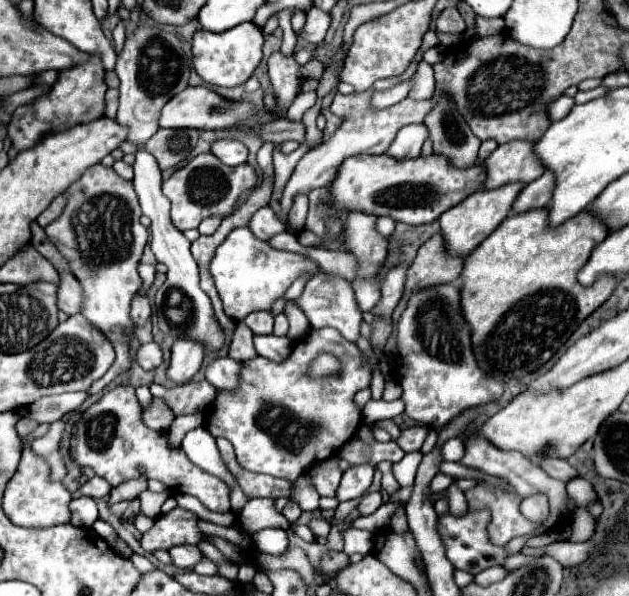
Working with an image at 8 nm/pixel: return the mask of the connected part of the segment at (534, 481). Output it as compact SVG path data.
M473 437L473 439L469 439L467 445L465 445L465 457L461 459L461 465L475 467L475 469L479 469L479 471L483 471L483 473L487 473L487 475L495 475L495 477L505 479L505 481L515 489L515 493L521 495L521 497L531 497L531 495L535 495L535 493L543 493L543 495L549 497L550 515L548 519L543 525L539 525L539 529L537 529L535 533L516 537L509 541L505 547L509 555L520 552L529 538L549 531L549 529L555 527L559 521L565 521L565 519L569 517L569 507L567 507L569 495L567 495L567 491L565 491L565 483L563 483L563 481L555 481L553 477L547 477L547 473L545 473L541 467L537 467L537 465L533 465L531 461L527 461L521 453L511 453L511 451L493 449L489 441L479 439L479 437Z

